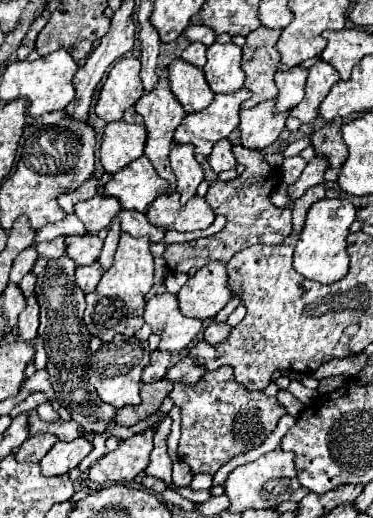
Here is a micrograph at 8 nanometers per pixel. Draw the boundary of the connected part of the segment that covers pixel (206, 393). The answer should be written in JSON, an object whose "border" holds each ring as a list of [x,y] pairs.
{"border":[[[230,366],[208,372],[208,376],[202,376],[202,380],[198,380],[198,384],[194,386],[174,384],[174,390],[168,396],[182,414],[178,456],[192,468],[194,474],[216,474],[220,466],[224,466],[240,452],[260,446],[264,438],[276,428],[278,418],[286,414],[284,406],[278,404],[276,398],[260,392],[250,392],[242,384],[238,384]]]}

